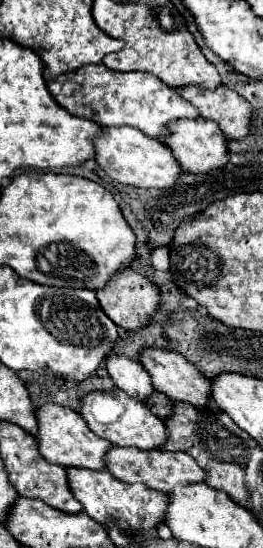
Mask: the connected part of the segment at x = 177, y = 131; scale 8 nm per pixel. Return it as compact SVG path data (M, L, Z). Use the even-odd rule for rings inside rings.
M178 119L178 121L170 121L170 125L166 125L166 137L158 137L166 147L170 147L174 159L178 161L180 169L188 171L188 173L210 173L222 165L226 165L228 159L228 139L222 135L222 131L218 129L218 125L214 121L208 119Z

